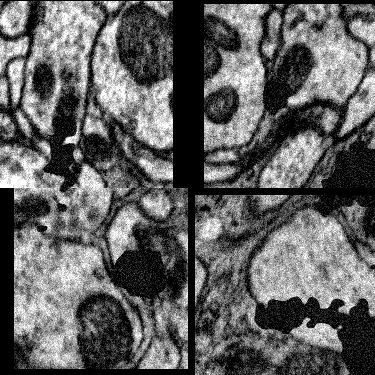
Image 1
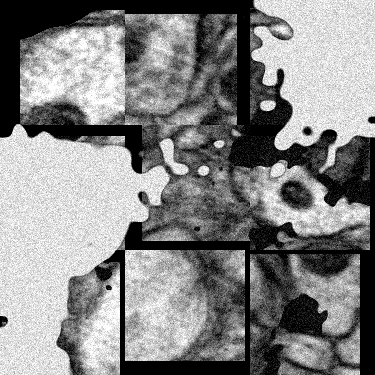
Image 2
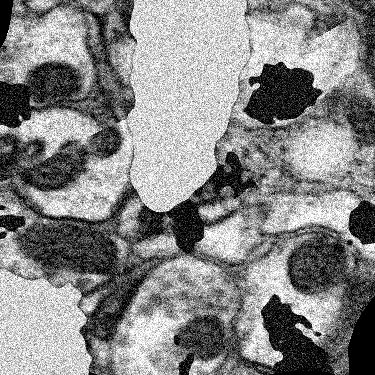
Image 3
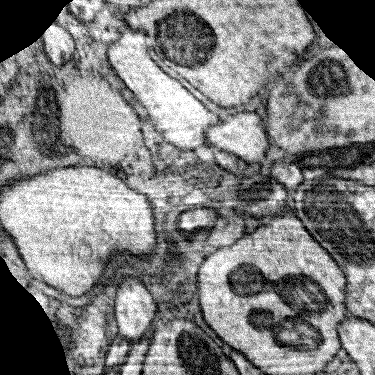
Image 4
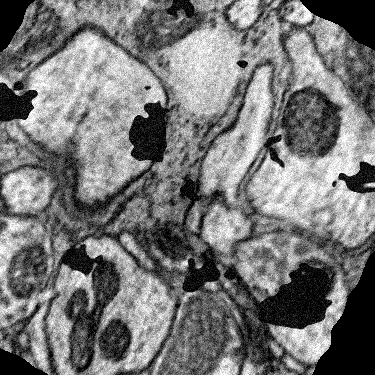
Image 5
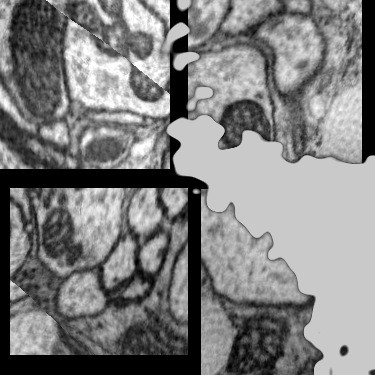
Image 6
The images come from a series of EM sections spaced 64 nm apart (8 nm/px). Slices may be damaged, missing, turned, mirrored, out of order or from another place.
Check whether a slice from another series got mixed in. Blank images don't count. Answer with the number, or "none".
none

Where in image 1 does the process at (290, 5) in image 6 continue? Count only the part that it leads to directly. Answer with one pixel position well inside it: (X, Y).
(156, 203)

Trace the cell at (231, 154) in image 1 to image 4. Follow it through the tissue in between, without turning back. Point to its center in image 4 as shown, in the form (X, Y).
(223, 234)

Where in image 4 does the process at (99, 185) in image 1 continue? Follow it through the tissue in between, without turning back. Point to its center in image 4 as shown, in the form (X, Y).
(290, 176)

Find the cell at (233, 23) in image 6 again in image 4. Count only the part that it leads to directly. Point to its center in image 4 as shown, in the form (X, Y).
(243, 135)

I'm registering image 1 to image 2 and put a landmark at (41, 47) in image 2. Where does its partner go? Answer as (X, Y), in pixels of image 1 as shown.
(23, 323)

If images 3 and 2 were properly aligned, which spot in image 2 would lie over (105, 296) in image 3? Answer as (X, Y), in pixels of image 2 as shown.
(219, 49)

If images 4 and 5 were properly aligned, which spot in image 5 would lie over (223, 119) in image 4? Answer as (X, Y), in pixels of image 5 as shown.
(239, 190)

